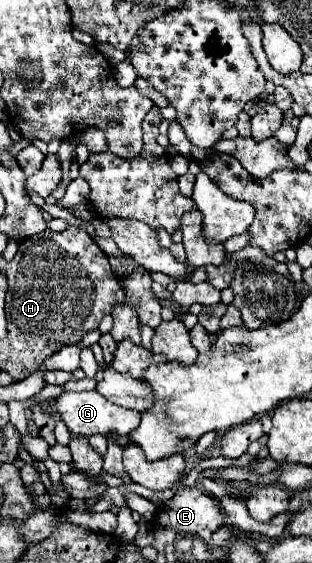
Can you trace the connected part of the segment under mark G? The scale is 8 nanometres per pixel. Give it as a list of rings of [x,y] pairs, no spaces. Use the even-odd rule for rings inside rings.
[[[97,390],[91,392],[63,392],[57,398],[57,412],[61,420],[67,424],[69,432],[75,436],[93,436],[93,434],[107,434],[117,432],[119,436],[133,432],[139,426],[139,412],[129,410],[123,406],[115,406],[109,400],[105,400]]]

